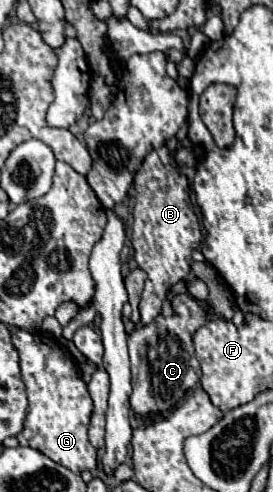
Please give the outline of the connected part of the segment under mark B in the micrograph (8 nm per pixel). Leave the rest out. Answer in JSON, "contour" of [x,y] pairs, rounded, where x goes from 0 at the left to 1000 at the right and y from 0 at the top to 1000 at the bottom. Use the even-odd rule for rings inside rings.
{"contour":[[[586,299],[535,315],[513,343],[491,356],[491,461],[484,461],[484,502],[491,526],[513,547],[535,551],[542,571],[513,608],[513,652],[491,669],[520,669],[557,657],[593,628],[593,612],[608,608],[630,575],[652,575],[696,555],[703,510],[733,502],[740,470],[718,433],[696,413],[689,364],[659,356],[630,331],[608,299]]]}

